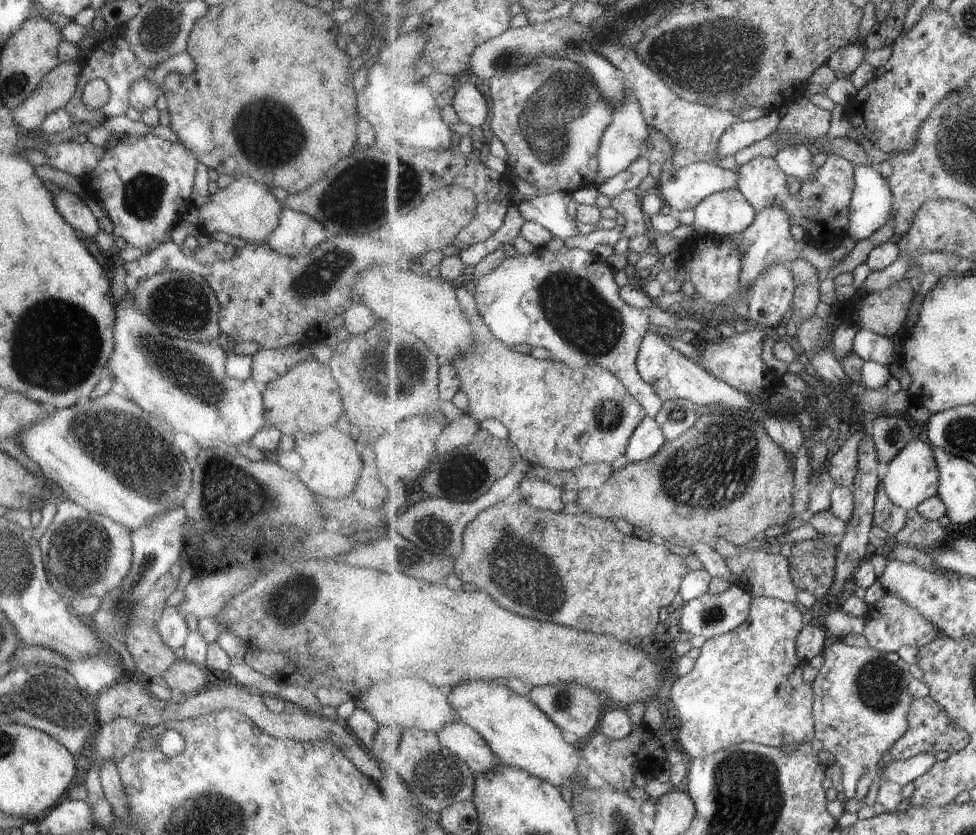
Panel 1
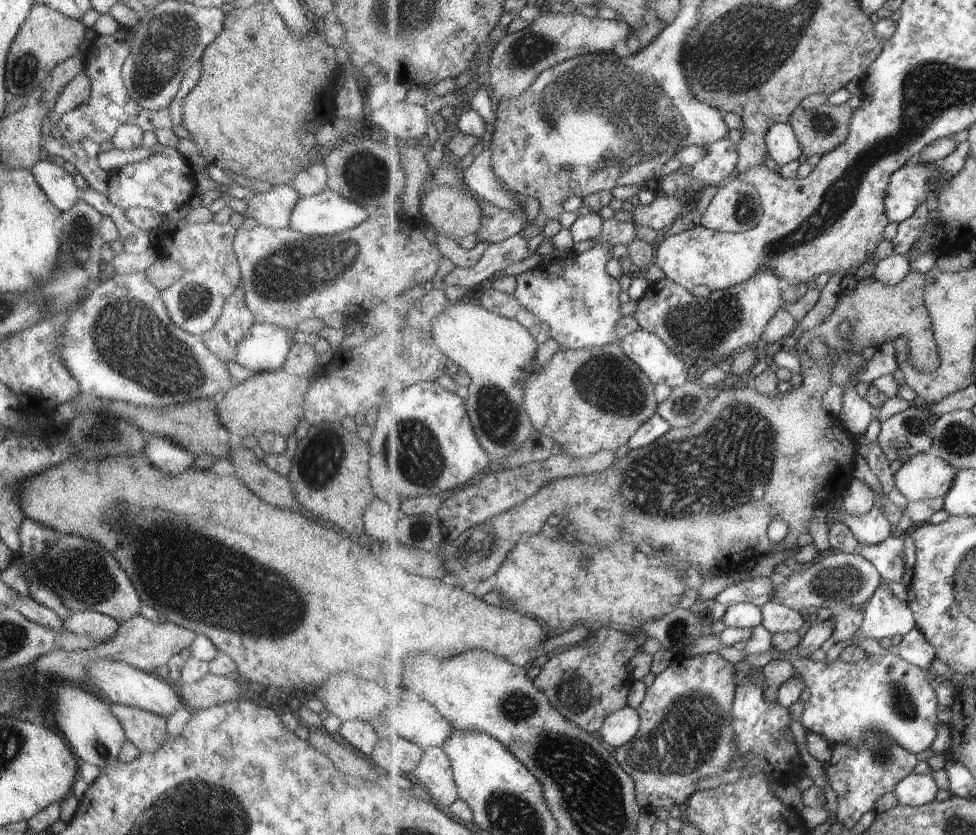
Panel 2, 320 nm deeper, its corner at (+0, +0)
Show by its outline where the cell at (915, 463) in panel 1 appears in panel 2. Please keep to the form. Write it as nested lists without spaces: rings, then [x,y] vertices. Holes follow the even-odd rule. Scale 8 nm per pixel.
[[[921,453],[903,464],[893,474],[897,488],[910,501],[945,498],[953,488],[958,468],[948,460]]]

